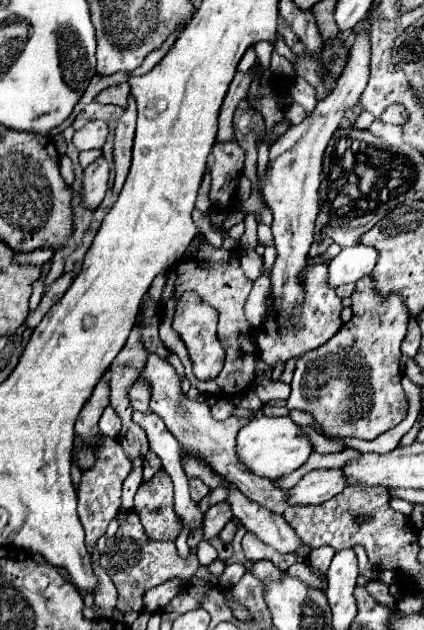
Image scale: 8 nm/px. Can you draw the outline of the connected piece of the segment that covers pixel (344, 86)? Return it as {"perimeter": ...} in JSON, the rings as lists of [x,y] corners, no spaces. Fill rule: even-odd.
{"perimeter":[[[358,34],[356,42],[350,48],[348,64],[338,78],[336,90],[322,100],[310,118],[306,118],[298,126],[290,126],[282,136],[278,136],[270,146],[270,158],[276,158],[274,164],[268,160],[268,168],[262,176],[262,196],[268,204],[268,208],[274,214],[272,222],[272,234],[278,250],[276,264],[272,268],[270,280],[272,280],[272,296],[278,310],[284,310],[286,316],[294,314],[294,306],[300,304],[304,292],[300,286],[300,272],[306,264],[306,256],[312,244],[312,232],[314,222],[320,208],[320,172],[322,172],[322,156],[328,140],[338,130],[338,126],[344,120],[344,114],[358,102],[360,94],[366,88],[368,82],[368,36]]]}

